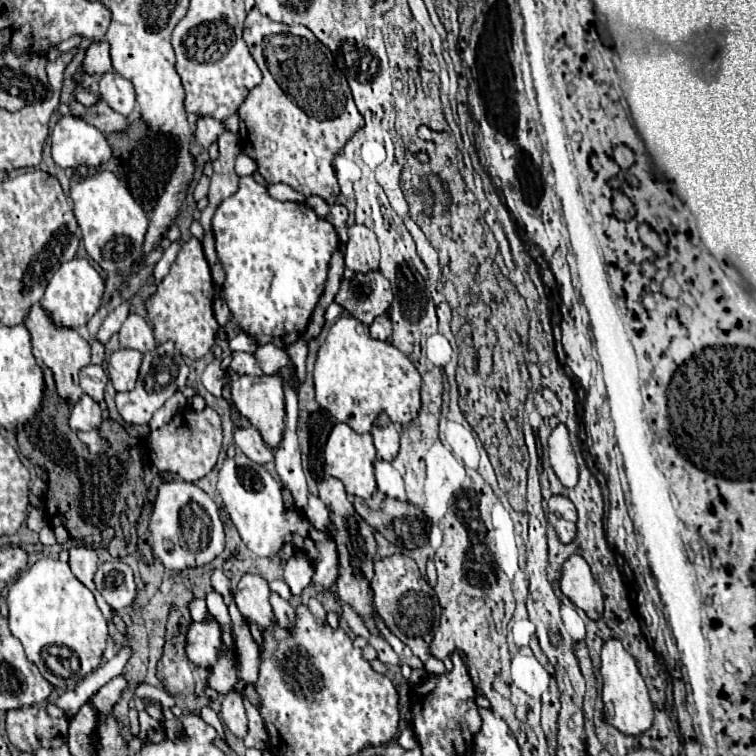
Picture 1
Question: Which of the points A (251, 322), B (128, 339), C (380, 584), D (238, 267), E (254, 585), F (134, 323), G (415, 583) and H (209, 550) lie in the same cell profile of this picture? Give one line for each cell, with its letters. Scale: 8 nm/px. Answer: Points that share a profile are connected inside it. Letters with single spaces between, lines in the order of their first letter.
A D
B F
C G
E
H

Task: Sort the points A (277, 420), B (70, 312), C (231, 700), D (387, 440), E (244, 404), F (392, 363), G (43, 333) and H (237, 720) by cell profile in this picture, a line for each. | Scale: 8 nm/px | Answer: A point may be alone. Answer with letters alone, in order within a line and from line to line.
A E
B
C H
D
F
G

